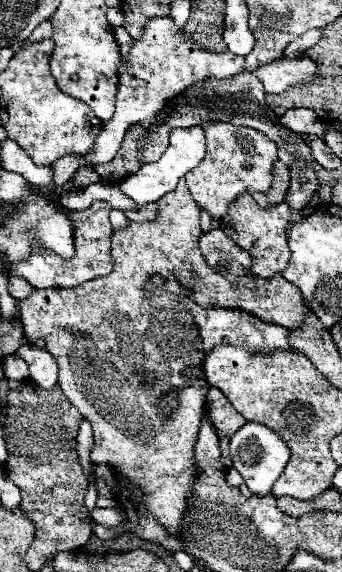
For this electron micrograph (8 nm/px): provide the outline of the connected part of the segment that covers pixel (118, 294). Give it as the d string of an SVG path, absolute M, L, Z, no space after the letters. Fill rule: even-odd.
M182 178L178 188L172 192L172 194L166 194L164 198L160 198L158 202L158 214L154 220L150 222L128 222L128 226L120 228L120 230L114 230L114 236L112 236L112 256L114 256L114 270L112 274L104 276L104 278L94 278L92 282L86 282L86 284L80 284L76 288L50 288L50 290L32 290L32 294L24 300L20 300L20 322L22 322L22 328L24 328L24 336L28 342L38 342L38 340L44 340L44 346L48 348L48 352L56 358L58 366L60 366L60 372L58 372L58 386L62 388L62 392L66 394L66 398L80 410L80 414L92 424L92 430L94 430L94 450L90 452L90 460L94 464L108 464L112 468L116 468L116 472L124 474L130 482L136 482L136 486L144 486L144 504L148 506L148 510L154 514L154 518L164 524L164 528L172 528L174 534L176 530L180 530L180 522L182 522L182 514L184 514L184 506L186 506L186 498L188 494L192 494L192 482L196 480L196 468L194 468L194 458L192 458L192 444L196 440L196 430L200 428L200 414L204 414L204 402L206 402L206 394L208 394L208 382L204 378L190 378L190 376L184 376L184 372L192 366L202 366L204 358L206 358L206 350L204 350L204 344L202 344L202 338L200 338L200 332L198 332L198 326L196 322L192 320L192 316L188 314L188 310L184 310L184 306L180 306L180 294L190 298L192 302L196 302L198 306L202 308L236 308L236 310L244 310L256 318L260 318L262 322L268 322L268 324L278 324L278 326L296 326L296 322L300 322L300 318L304 318L304 310L306 310L306 302L300 294L300 290L296 290L296 286L292 286L290 282L286 282L282 278L282 274L276 274L272 278L258 278L254 276L252 280L250 278L240 278L236 284L230 284L222 274L218 274L212 266L208 266L206 258L202 256L200 248L198 248L198 238L202 234L202 228L200 228L200 206L194 202L194 198L188 194L188 186L186 186L186 180ZM152 276L162 276L164 278L164 286L162 288L156 288L152 292L152 296L146 294L146 284ZM170 392L176 392L176 398L178 398L178 408L172 410L172 412L160 412L158 410L158 404L162 402L162 398Z

